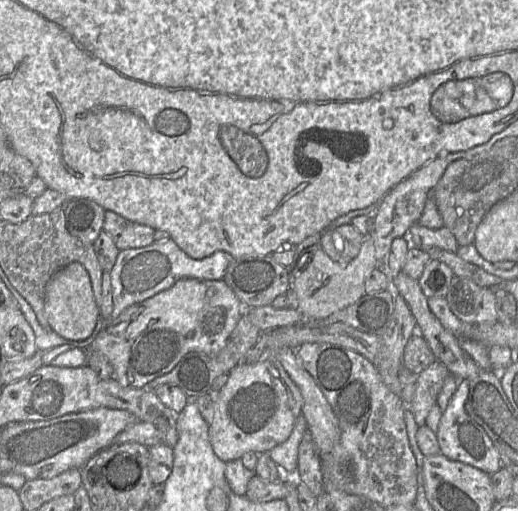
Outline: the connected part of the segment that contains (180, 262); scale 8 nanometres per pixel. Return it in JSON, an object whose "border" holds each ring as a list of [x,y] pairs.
{"border":[[[170,238],[166,241],[154,242],[145,247],[120,251],[116,263],[110,272],[113,310],[108,320],[116,319],[126,308],[169,289],[181,279],[222,279],[229,265],[230,258],[228,253],[216,251],[203,259],[193,259],[185,254]]]}

